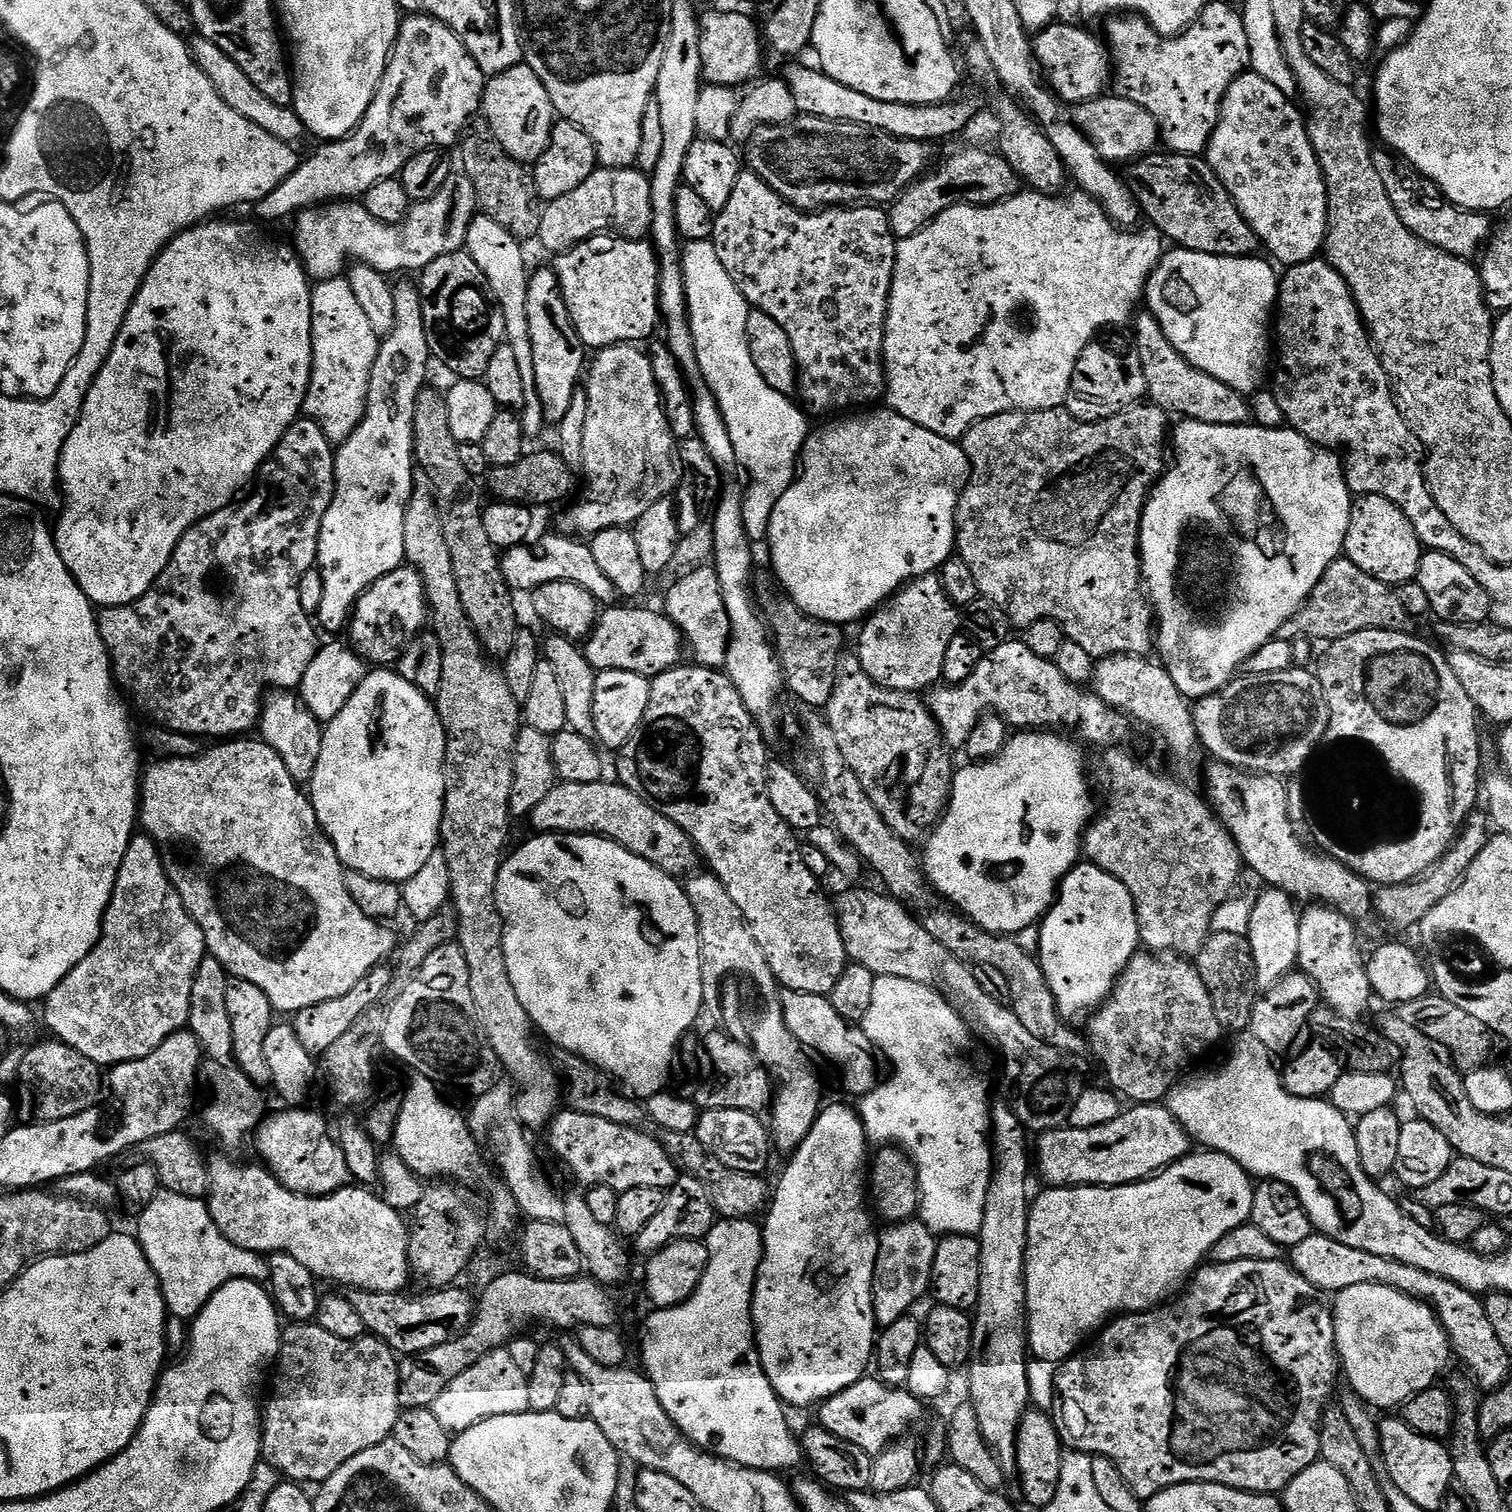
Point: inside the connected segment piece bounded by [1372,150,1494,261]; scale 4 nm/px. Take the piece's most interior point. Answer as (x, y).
(1427, 213)

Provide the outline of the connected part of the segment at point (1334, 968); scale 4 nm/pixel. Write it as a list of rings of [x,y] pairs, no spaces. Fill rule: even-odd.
[[[1308,906],[1303,909],[1298,926],[1299,971],[1316,984],[1320,999],[1331,1011],[1343,1020],[1356,1022],[1359,1016],[1368,1012],[1368,1003],[1374,1000],[1374,993],[1368,977],[1365,953],[1360,953],[1356,941],[1357,925],[1343,913],[1327,906]]]

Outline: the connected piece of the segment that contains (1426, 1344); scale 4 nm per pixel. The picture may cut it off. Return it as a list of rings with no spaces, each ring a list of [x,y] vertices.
[[[1377,1283],[1350,1286],[1335,1295],[1332,1305],[1336,1350],[1340,1354],[1343,1375],[1346,1380],[1348,1376],[1348,1384],[1352,1387],[1349,1389],[1373,1409],[1392,1408],[1395,1404],[1396,1407],[1403,1406],[1411,1396],[1433,1387],[1443,1374],[1448,1359],[1453,1359],[1452,1341],[1433,1309],[1424,1301],[1406,1296],[1393,1287]]]

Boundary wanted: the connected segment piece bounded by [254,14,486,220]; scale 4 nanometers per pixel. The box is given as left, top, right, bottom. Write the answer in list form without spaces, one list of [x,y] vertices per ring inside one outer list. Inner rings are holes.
[[[408,14],[401,19],[400,33],[396,36],[396,45],[392,48],[392,56],[388,59],[388,65],[384,71],[384,76],[380,79],[378,90],[374,94],[374,98],[370,102],[370,106],[366,110],[366,114],[362,118],[362,122],[351,136],[343,140],[334,140],[331,142],[321,143],[320,149],[313,154],[309,160],[301,159],[297,163],[296,169],[282,181],[277,188],[270,190],[270,194],[266,194],[266,198],[262,198],[254,205],[254,212],[257,212],[264,220],[284,220],[295,217],[296,213],[303,212],[305,208],[315,208],[323,206],[329,202],[352,202],[357,198],[363,197],[364,193],[370,190],[370,186],[374,186],[383,180],[391,180],[399,177],[401,170],[406,166],[406,162],[410,162],[412,156],[418,155],[419,152],[425,152],[431,148],[438,148],[441,150],[451,149],[451,144],[454,145],[461,139],[462,133],[469,127],[472,115],[479,113],[482,108],[482,101],[484,98],[484,86],[486,77],[483,70],[478,66],[478,62],[474,62],[472,55],[466,50],[466,46],[462,46],[462,42],[458,38],[458,34],[450,31],[441,20],[436,20],[432,16],[425,16],[423,14]]]

